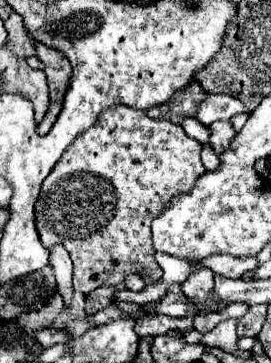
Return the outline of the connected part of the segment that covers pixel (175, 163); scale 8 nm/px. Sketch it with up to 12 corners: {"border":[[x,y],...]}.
{"border":[[122,104],[36,202],[74,290],[150,270],[150,224],[206,172],[180,124]]}

